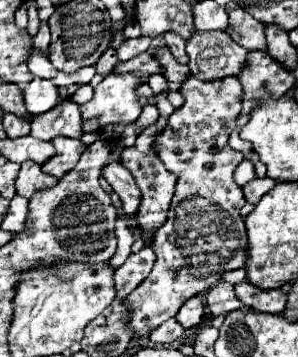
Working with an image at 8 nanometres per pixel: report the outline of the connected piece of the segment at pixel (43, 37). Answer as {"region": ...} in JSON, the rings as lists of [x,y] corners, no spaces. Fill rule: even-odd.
{"region":[[[41,23],[41,29],[39,29],[39,33],[33,37],[33,45],[35,45],[35,49],[37,49],[39,53],[47,53],[47,47],[49,47],[49,43],[51,43],[49,27],[47,27],[47,23]]]}

